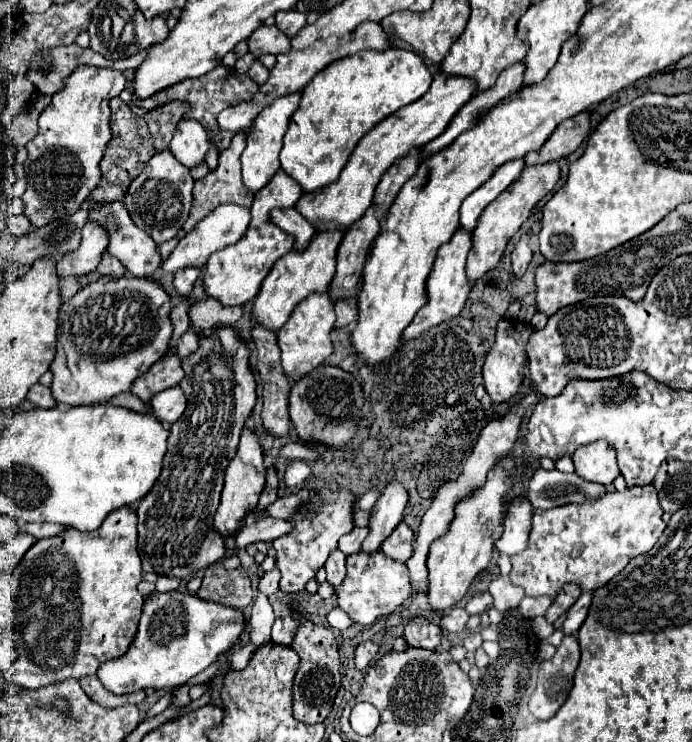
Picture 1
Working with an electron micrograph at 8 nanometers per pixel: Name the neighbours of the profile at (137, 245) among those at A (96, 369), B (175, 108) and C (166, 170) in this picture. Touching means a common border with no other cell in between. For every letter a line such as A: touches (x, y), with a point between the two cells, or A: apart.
A: touches (138, 277)
B: touches (111, 201)
C: touches (136, 224)

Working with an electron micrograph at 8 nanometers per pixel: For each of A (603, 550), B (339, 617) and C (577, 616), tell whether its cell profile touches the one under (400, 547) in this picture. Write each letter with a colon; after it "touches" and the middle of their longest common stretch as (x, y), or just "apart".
A: apart
B: apart
C: apart

